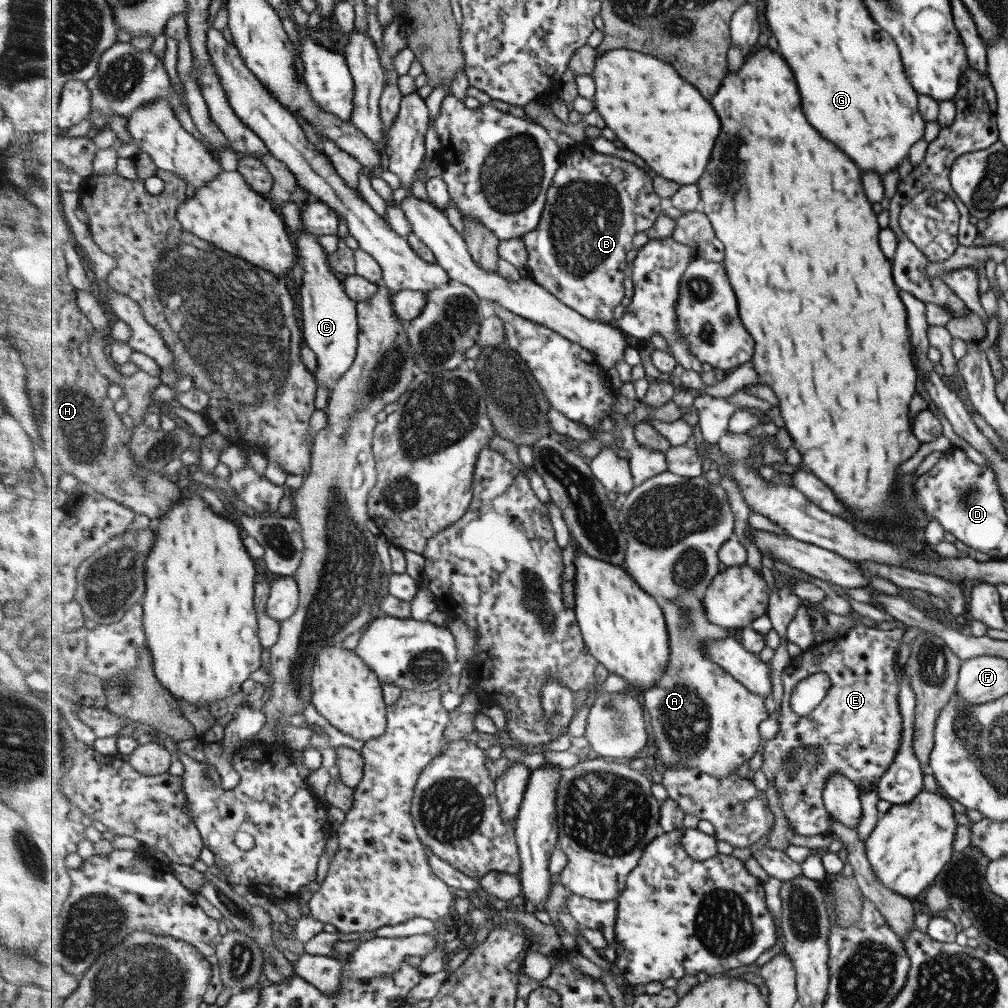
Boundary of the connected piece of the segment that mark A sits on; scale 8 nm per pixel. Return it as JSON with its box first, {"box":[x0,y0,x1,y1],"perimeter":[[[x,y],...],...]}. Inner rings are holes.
{"box":[643,593,769,778],"perimeter":[[[689,593],[677,601],[663,599],[659,603],[668,624],[671,659],[663,677],[643,694],[658,749],[656,757],[667,768],[697,768],[704,774],[726,778],[761,750],[759,726],[769,718],[765,698],[747,691],[705,655],[705,642],[729,638],[731,632],[709,621],[703,596]]]}

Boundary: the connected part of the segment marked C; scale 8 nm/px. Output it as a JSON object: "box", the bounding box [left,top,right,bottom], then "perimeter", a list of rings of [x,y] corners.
{"box":[295,224,359,390],"perimeter":[[[301,224],[300,234],[295,236],[297,261],[304,267],[303,284],[298,288],[301,299],[304,343],[317,355],[319,371],[317,382],[330,390],[353,366],[358,353],[359,326],[357,304],[344,289],[343,277],[336,274],[327,262],[327,253],[318,236]]]}

